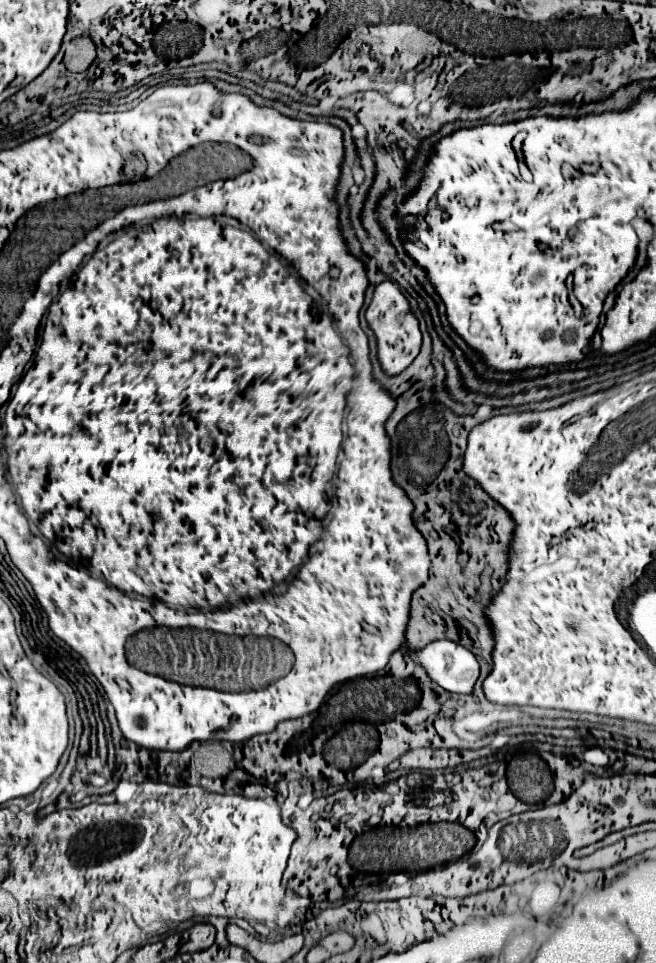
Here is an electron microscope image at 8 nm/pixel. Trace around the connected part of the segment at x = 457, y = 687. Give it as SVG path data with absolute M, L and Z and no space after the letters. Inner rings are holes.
M432 642L428 644L422 652L410 652L410 656L414 656L414 660L418 660L418 664L422 664L428 672L428 676L442 688L446 688L448 692L456 692L456 694L470 694L474 682L478 680L480 668L478 668L478 660L474 658L474 654L456 644L456 642Z

